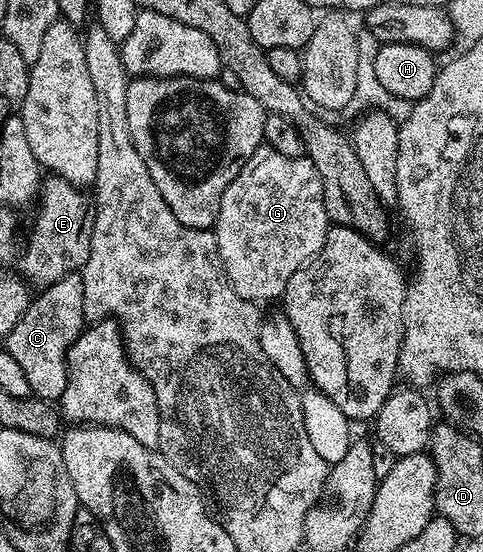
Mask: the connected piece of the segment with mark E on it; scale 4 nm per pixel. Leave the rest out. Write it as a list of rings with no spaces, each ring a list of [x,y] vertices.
[[[49,175],[42,180],[36,202],[37,218],[25,245],[25,254],[18,259],[16,269],[30,286],[42,290],[51,283],[59,283],[59,279],[68,273],[85,268],[91,255],[91,231],[95,227],[97,210],[94,198],[85,193],[88,192],[82,186],[67,183],[67,179],[62,177]]]

